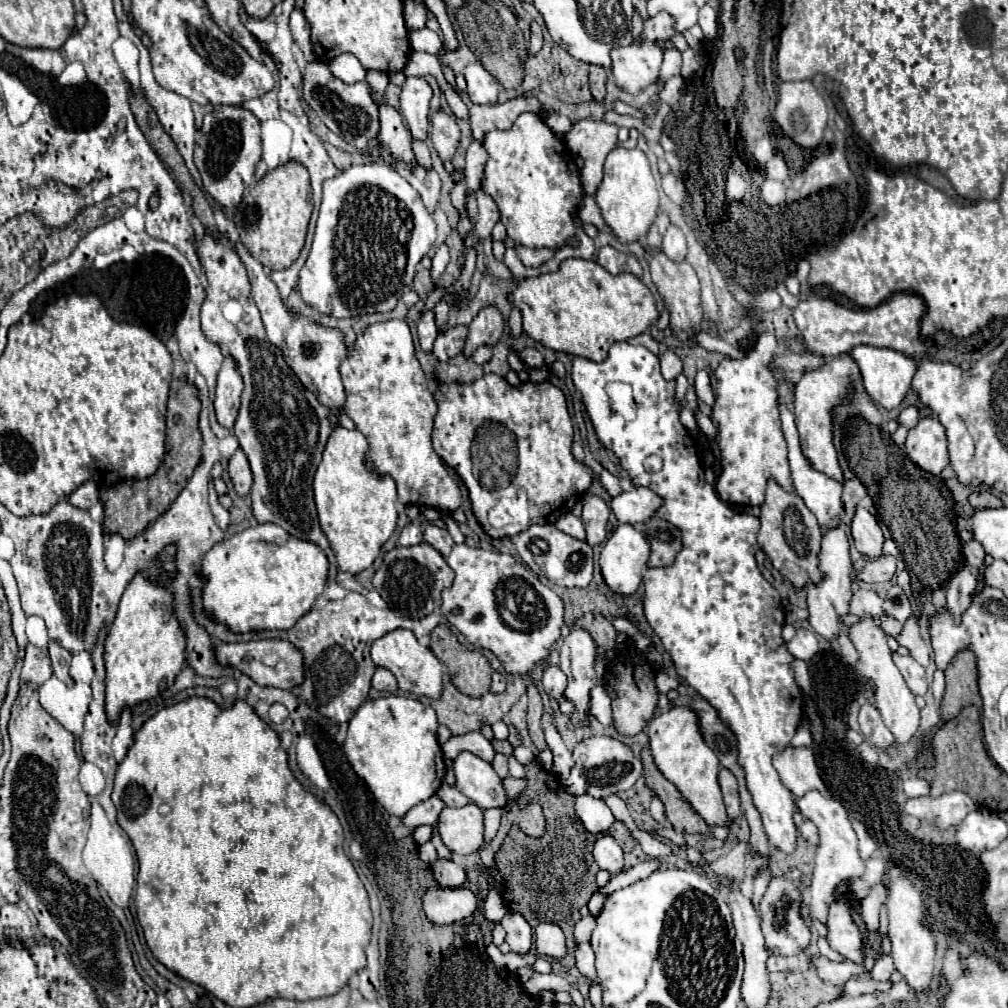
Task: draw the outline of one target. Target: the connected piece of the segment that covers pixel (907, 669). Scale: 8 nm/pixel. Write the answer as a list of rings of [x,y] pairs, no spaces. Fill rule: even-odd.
[[[894,653],[894,663],[900,669],[900,673],[902,673],[908,689],[914,695],[924,695],[926,689],[928,689],[924,667],[920,663],[916,663],[910,655],[900,655],[900,653]]]

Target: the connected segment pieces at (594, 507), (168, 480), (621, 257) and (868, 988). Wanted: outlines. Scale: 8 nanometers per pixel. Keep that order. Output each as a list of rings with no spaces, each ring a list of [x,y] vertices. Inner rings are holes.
[[[586,493],[582,497],[582,523],[586,527],[586,535],[588,535],[588,543],[594,547],[598,543],[604,541],[606,537],[606,523],[608,523],[608,515],[610,515],[610,507],[596,495]]]
[[[174,379],[170,385],[168,415],[166,415],[168,453],[152,477],[142,479],[142,481],[124,481],[100,493],[100,501],[104,503],[104,531],[106,533],[120,533],[128,541],[136,537],[136,533],[142,533],[150,521],[156,521],[170,507],[170,503],[178,497],[178,493],[182,491],[182,487],[186,485],[188,477],[192,475],[194,467],[200,461],[202,437],[198,431],[198,415],[200,415],[200,401],[198,401],[196,389],[180,379]]]
[[[602,247],[598,251],[596,263],[600,267],[604,267],[610,275],[620,275],[620,273],[626,271],[626,273],[632,273],[636,277],[642,277],[642,267],[636,261],[636,257],[634,255],[626,255],[622,251],[616,251],[612,247]]]
[[[852,977],[845,985],[843,989],[843,996],[858,996],[865,993],[873,993],[875,991],[888,991],[892,987],[890,981],[877,982],[872,979],[872,982],[866,982],[864,980]]]

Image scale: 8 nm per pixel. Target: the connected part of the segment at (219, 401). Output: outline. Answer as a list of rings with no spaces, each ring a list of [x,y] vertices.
[[[228,357],[218,373],[216,397],[214,397],[216,419],[226,429],[234,427],[240,407],[240,393],[242,393],[242,377],[238,375],[238,371],[234,371],[234,361]]]

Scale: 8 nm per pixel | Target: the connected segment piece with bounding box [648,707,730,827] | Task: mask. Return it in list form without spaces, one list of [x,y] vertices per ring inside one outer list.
[[[672,707],[670,711],[656,715],[648,723],[648,737],[650,737],[650,753],[654,757],[656,767],[670,783],[676,785],[684,801],[706,821],[708,827],[728,825],[730,821],[718,787],[720,763],[714,751],[706,747],[702,735],[698,735],[698,719],[694,711],[690,711],[688,707]]]

